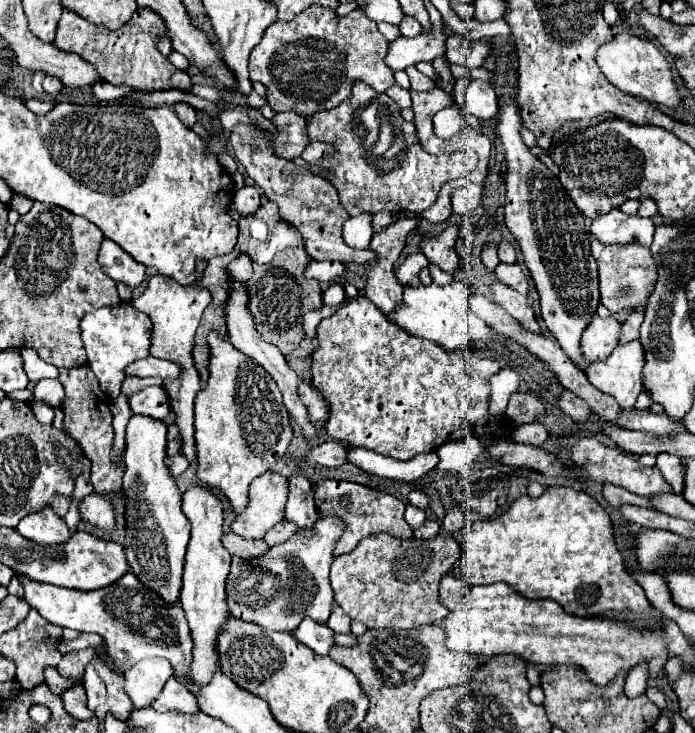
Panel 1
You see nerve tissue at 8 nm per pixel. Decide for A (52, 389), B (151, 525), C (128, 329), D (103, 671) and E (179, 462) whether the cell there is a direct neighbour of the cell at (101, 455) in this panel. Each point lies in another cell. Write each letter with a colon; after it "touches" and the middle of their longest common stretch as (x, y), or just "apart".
A: touches (63, 389)
B: touches (122, 478)
C: touches (98, 382)
D: apart
E: apart

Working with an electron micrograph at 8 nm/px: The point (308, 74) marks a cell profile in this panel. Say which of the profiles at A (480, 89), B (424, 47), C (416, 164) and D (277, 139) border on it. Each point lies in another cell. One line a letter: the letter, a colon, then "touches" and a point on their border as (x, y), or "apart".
A: apart
B: touches (384, 59)
C: touches (349, 96)
D: touches (294, 112)

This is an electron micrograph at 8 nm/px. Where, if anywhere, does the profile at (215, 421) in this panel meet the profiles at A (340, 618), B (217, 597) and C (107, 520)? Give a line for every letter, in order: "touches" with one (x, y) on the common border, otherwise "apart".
A: apart
B: touches (203, 484)
C: apart

